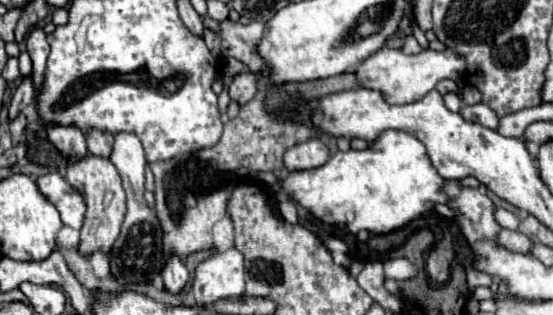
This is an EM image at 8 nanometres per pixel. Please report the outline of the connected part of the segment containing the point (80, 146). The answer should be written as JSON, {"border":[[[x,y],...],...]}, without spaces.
{"border":[[[45,123],[43,125],[49,141],[67,157],[85,157],[87,145],[83,131],[77,125],[61,125],[61,123]]]}

